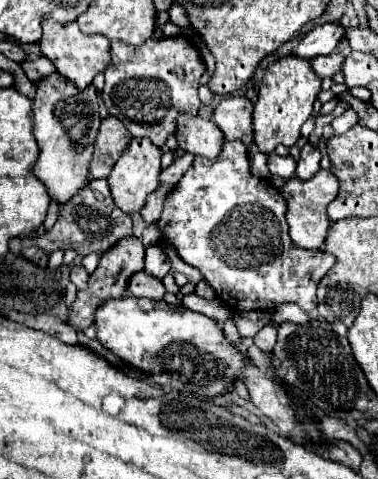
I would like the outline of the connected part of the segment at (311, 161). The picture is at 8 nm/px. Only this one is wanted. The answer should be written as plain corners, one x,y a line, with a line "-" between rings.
305,144
301,148
301,158
297,162
297,178
301,180
313,178
319,172
319,158
321,158
321,152
311,144

